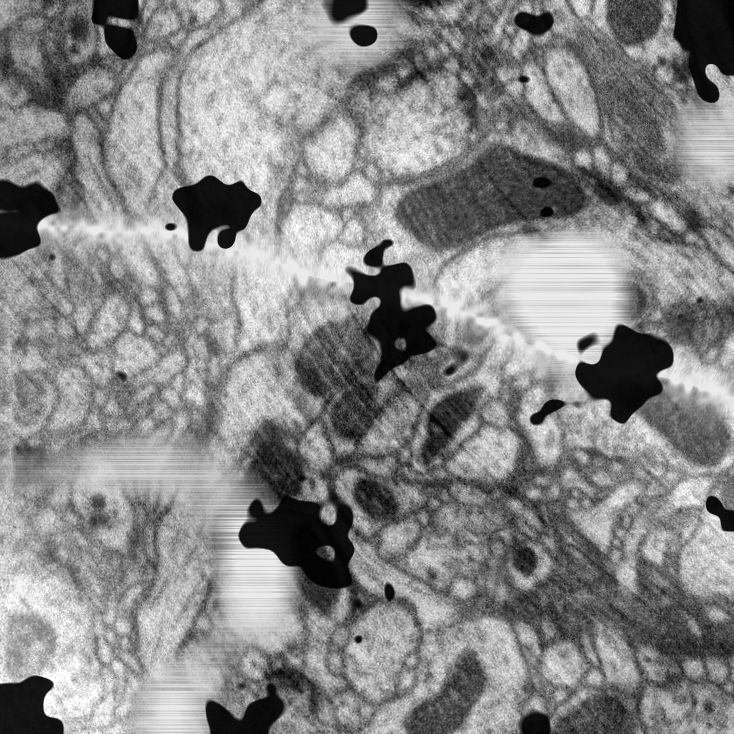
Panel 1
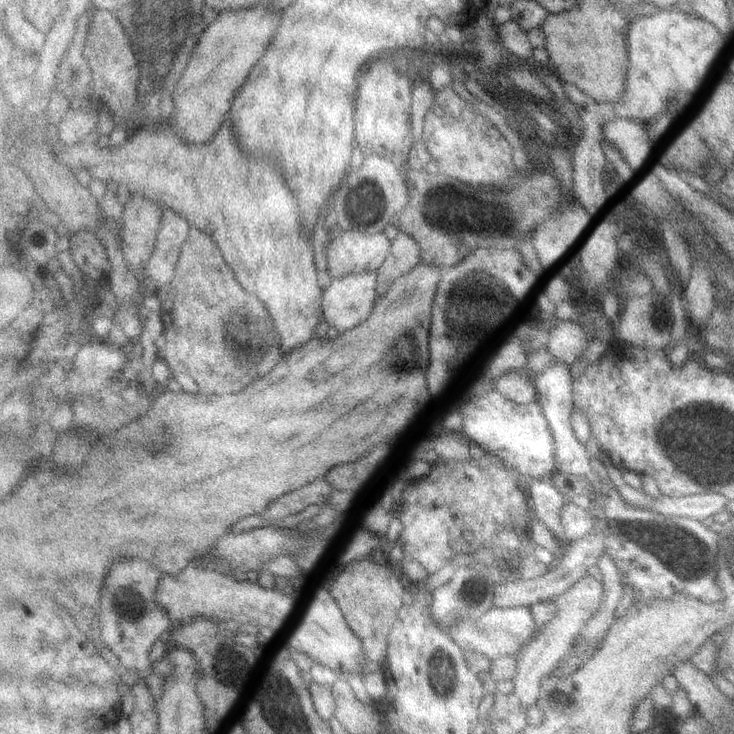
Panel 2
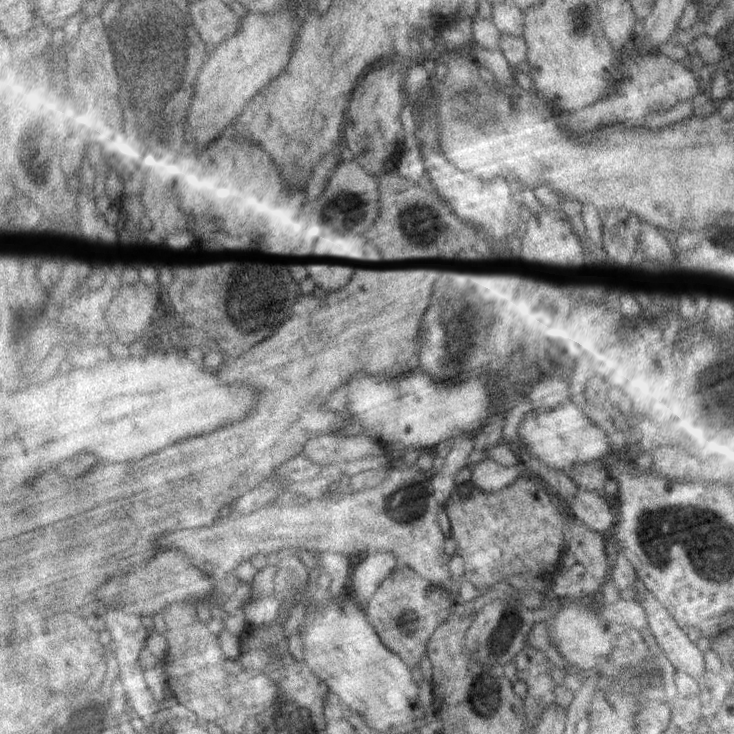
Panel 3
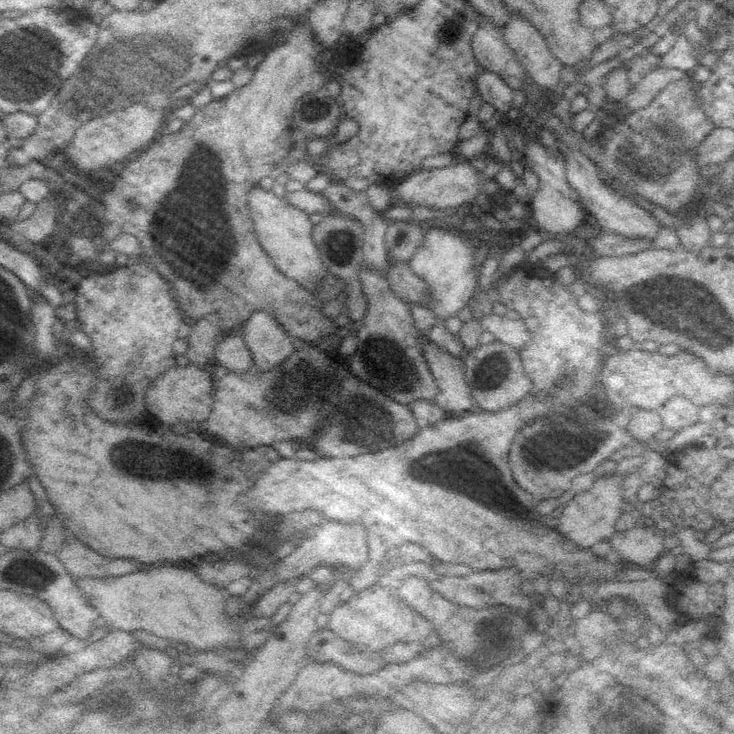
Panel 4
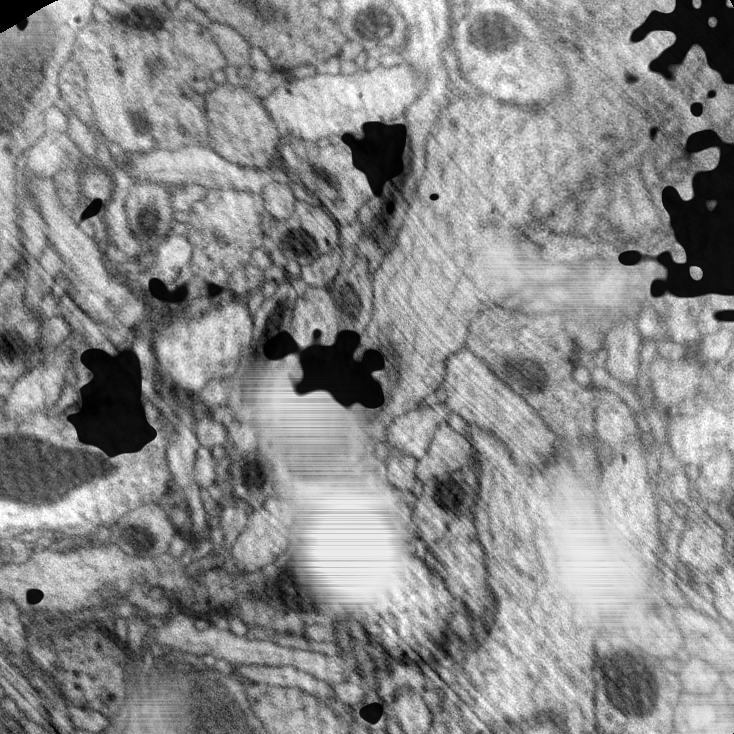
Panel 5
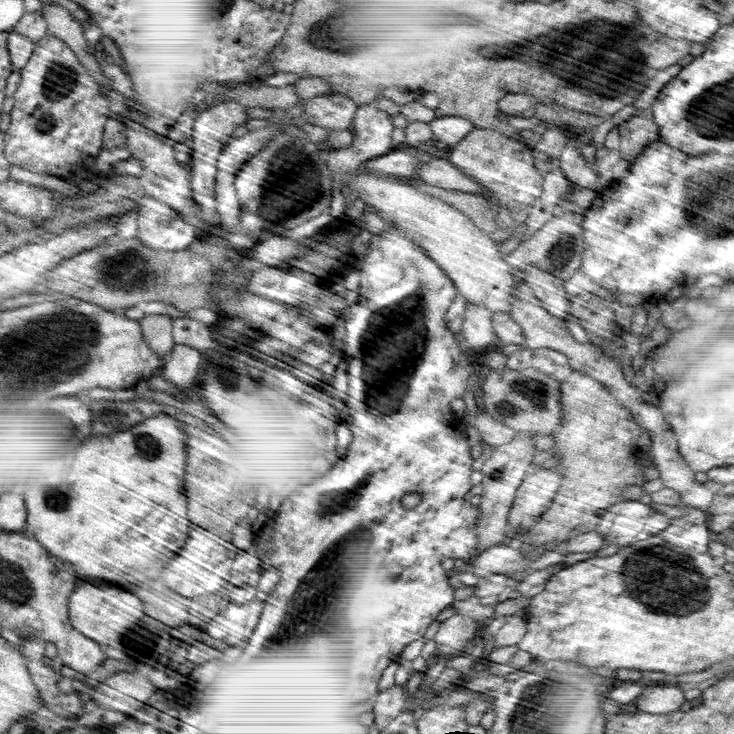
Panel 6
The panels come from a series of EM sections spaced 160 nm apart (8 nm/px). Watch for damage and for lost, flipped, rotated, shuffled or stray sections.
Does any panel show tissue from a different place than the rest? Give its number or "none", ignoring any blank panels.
6

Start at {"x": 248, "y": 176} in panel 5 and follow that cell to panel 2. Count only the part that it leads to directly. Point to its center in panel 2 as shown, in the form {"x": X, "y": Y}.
{"x": 503, "y": 632}

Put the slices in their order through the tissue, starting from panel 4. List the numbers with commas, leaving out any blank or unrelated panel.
4, 1, 5, 2, 3

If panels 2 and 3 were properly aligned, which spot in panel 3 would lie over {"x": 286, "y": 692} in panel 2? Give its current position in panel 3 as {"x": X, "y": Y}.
{"x": 306, "y": 722}

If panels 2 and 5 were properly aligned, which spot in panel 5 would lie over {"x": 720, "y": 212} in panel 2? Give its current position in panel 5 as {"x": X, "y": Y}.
{"x": 114, "y": 638}

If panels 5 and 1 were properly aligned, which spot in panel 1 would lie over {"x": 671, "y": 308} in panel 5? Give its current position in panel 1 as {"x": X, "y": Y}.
{"x": 90, "y": 273}

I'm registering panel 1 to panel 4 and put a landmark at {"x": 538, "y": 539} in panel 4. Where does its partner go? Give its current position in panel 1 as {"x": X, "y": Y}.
{"x": 203, "y": 541}

